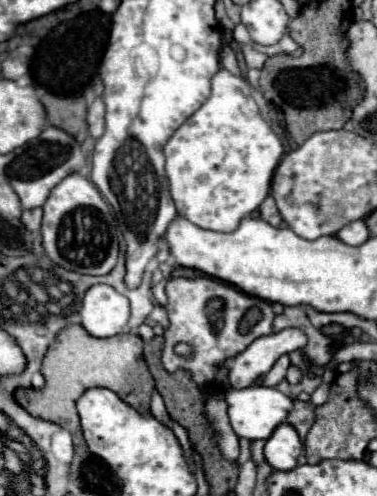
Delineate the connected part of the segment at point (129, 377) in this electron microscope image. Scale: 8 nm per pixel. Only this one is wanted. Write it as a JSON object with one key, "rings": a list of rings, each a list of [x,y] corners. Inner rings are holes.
{"rings":[[[80,324],[68,326],[68,330],[62,330],[58,338],[44,356],[42,362],[42,374],[46,378],[46,386],[42,390],[16,390],[16,400],[32,414],[44,420],[50,420],[54,424],[64,426],[70,430],[76,446],[76,456],[72,462],[72,480],[80,480],[80,466],[90,456],[88,446],[84,442],[82,430],[80,430],[80,416],[76,410],[76,398],[84,394],[88,388],[104,386],[114,390],[124,402],[128,402],[134,410],[142,414],[150,414],[150,396],[154,392],[154,380],[148,372],[148,366],[142,356],[142,338],[138,334],[118,334],[114,338],[94,338],[90,336]]]}

